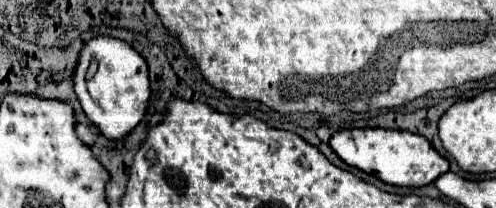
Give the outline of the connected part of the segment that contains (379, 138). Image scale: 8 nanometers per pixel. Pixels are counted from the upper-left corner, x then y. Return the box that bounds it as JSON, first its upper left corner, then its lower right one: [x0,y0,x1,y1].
[329,129,449,187]

